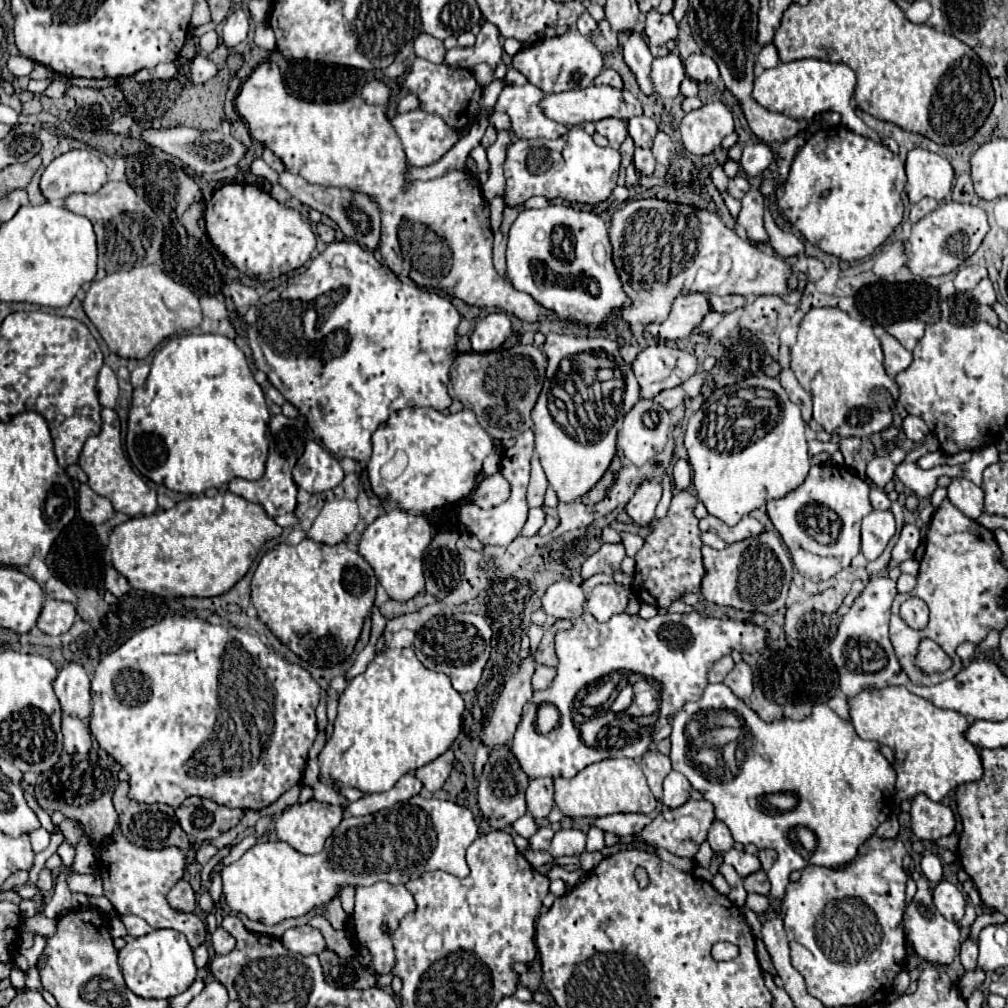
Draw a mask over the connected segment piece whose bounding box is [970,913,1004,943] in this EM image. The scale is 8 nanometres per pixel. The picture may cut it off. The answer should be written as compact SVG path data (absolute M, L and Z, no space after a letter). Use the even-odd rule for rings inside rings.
M982 913L982 915L978 915L976 921L974 921L974 925L970 927L970 939L976 943L976 937L978 937L978 933L982 931L984 925L990 925L990 923L1002 923L1002 921L1004 921L1004 919L1002 919L1000 913Z

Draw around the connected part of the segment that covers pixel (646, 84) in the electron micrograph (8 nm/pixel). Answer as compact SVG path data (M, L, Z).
M630 31L622 37L622 53L624 61L632 69L632 73L638 79L638 85L646 95L652 93L652 83L650 83L650 63L652 63L652 53L644 41L644 35L640 31Z

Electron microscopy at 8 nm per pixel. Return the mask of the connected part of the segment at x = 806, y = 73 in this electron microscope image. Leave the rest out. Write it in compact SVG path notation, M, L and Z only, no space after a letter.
M800 59L792 63L778 63L772 69L764 69L754 79L752 97L756 99L756 103L766 107L768 111L782 113L794 119L814 117L824 111L836 111L842 115L844 127L880 143L880 135L872 131L870 127L866 127L862 119L858 119L854 109L850 109L850 97L854 93L854 85L856 85L856 75L844 63L830 63L830 61L820 61L820 59Z

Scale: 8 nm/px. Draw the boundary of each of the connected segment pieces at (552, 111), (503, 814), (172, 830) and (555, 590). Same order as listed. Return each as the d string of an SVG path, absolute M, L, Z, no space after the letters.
M590 85L586 89L576 89L576 91L562 91L562 93L554 93L554 95L544 95L544 99L540 101L540 109L544 111L544 115L556 123L562 125L578 125L578 123L586 123L586 121L600 121L604 117L616 117L616 119L630 119L636 115L643 114L642 105L636 96L626 89L614 89L608 85Z
M506 745L494 747L478 781L478 807L490 827L502 829L526 813L526 803L524 803L526 787L528 787L528 775L524 775L512 751Z
M126 789L122 793L116 793L114 805L120 815L120 827L122 827L124 835L128 837L128 841L132 841L140 847L148 847L148 849L162 849L162 847L174 845L174 847L180 847L182 851L188 851L190 839L178 825L178 821L174 817L174 809L170 805L164 805L164 803L146 805L146 803L130 801L130 799L126 799Z
M562 579L546 589L542 597L542 609L554 619L576 619L582 615L584 601L586 595L582 587L574 581Z

